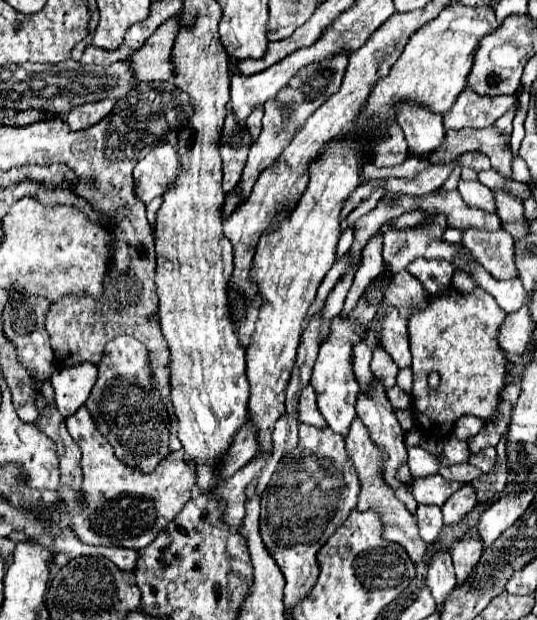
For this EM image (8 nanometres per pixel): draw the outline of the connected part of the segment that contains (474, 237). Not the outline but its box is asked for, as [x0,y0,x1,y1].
[461,230,519,278]

